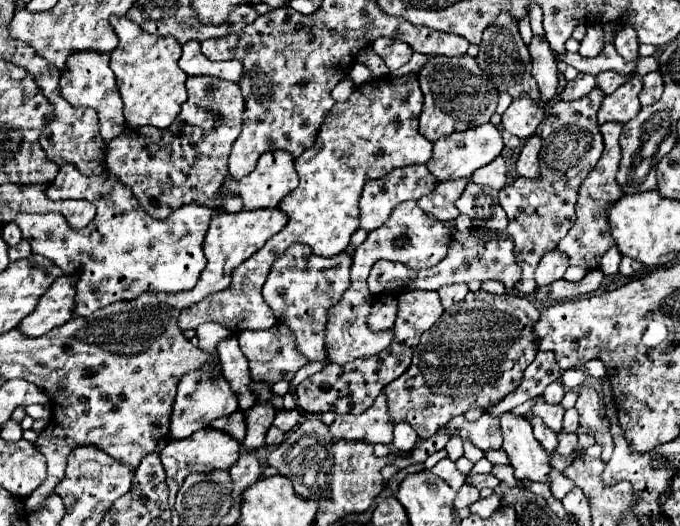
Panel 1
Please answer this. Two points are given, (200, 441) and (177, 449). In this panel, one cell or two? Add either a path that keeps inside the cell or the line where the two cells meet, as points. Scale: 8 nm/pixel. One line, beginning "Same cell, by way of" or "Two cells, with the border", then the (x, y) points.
Same cell, by way of (188, 449)

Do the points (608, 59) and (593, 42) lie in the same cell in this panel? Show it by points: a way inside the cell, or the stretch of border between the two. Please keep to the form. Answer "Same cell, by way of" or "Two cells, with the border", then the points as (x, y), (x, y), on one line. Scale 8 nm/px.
Two cells, with the border (578, 53), (587, 58), (594, 58), (601, 53), (601, 50), (604, 48), (604, 30), (602, 27)

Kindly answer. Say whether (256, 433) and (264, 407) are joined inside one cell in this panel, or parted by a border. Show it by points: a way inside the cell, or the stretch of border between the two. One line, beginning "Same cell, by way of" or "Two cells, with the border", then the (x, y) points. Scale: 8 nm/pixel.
Same cell, by way of (251, 420)

